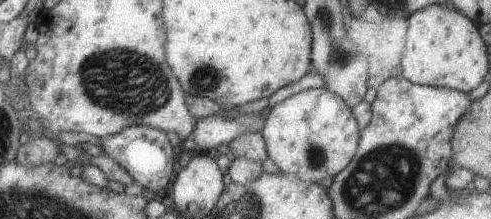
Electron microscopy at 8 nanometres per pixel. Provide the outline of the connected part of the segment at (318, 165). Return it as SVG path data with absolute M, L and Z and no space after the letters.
M310 88L278 102L265 112L260 132L268 158L282 173L318 183L343 170L356 153L359 130L348 106L326 88Z

